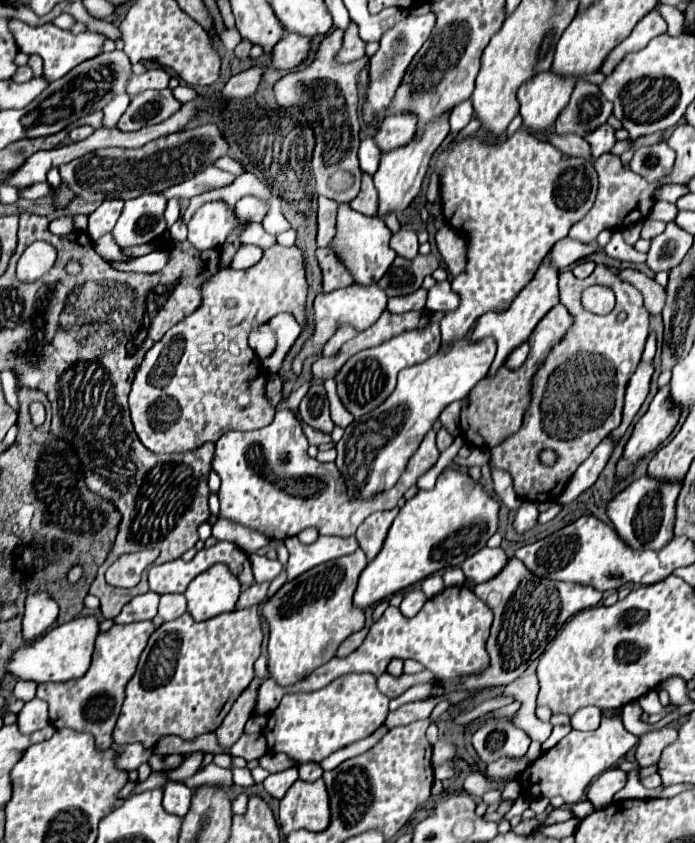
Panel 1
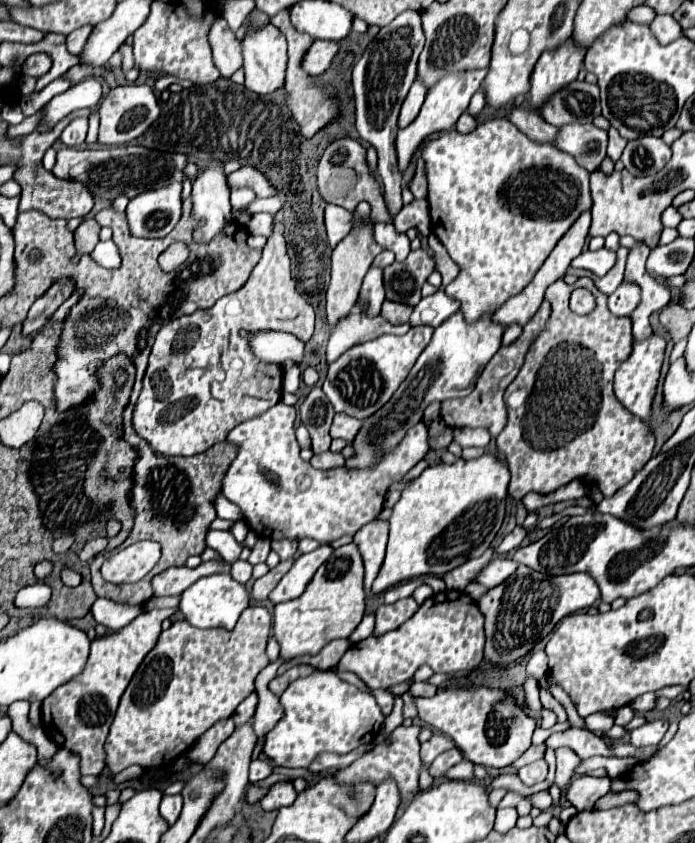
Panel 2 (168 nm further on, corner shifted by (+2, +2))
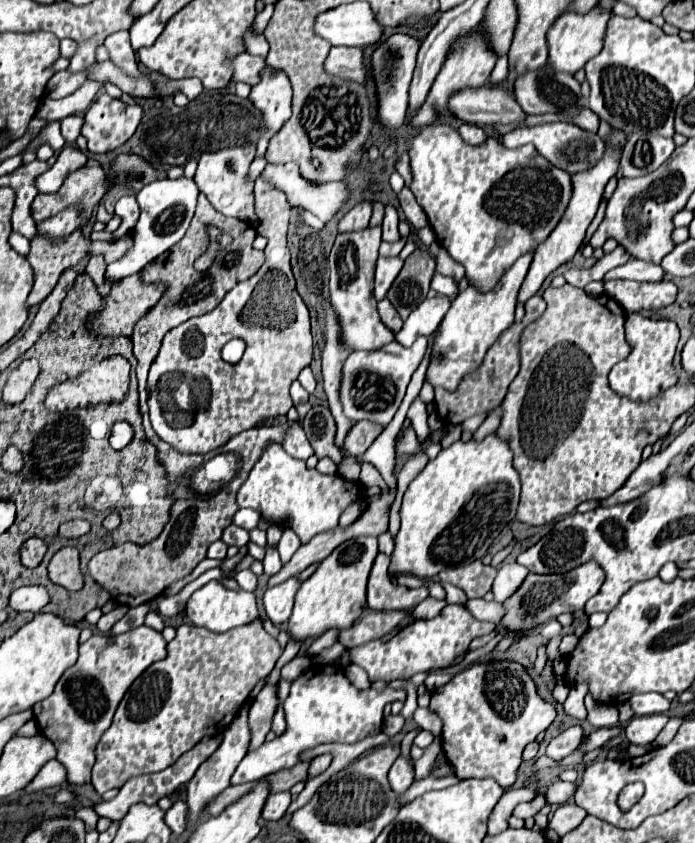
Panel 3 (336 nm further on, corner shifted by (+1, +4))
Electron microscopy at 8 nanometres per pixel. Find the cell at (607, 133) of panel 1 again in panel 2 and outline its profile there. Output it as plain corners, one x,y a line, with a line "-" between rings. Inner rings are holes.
567,124
559,130
555,146
571,154
579,166
593,172
607,152
607,130
595,124

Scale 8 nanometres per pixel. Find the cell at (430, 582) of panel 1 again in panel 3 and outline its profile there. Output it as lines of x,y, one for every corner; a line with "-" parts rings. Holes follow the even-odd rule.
378,554
370,580
368,580
368,608
370,610
388,612
388,610
414,608
424,598
428,598
428,586
420,586
420,588
396,586
388,576
388,564
390,564
390,558
384,554

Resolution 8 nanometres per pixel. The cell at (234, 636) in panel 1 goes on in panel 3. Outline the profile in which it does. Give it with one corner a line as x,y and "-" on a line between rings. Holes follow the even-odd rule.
260,620
232,628
224,634
214,634
206,628
182,624
176,630
176,638
168,642
168,656
152,664
128,688
114,714
112,726
100,738
96,746
96,764
92,770
92,786
96,788
96,792
104,794
112,788
120,788
132,776
166,770
202,738
222,734
224,728
234,720
238,708
248,700
254,684
272,672
282,652
284,650
280,648
280,644
262,628

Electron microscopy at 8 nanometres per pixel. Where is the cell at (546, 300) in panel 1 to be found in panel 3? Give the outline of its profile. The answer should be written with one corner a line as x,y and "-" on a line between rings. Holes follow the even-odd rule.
606,142
606,152
602,156
602,160
586,170
586,172
578,172
578,174
572,174
572,184
574,184
574,194
572,194
572,200
570,204
566,206
566,212
562,214
562,220
558,222
558,226
554,228
554,232
550,232
550,236
542,242
542,248
538,248
538,252
534,254
534,260
530,264
530,270
528,270
528,276
520,288
520,294
518,294
518,300
524,304
528,298
532,298
542,282
546,280
548,274
552,274
558,266
562,266
564,262
568,262
576,250
580,248
582,240
584,240
584,234
590,226
590,222
594,220
596,216
596,210
600,206
600,200
602,200
602,194
604,194
604,186
608,184
608,180
618,172
618,166
620,166
620,158
622,158
622,148
614,148
610,142

